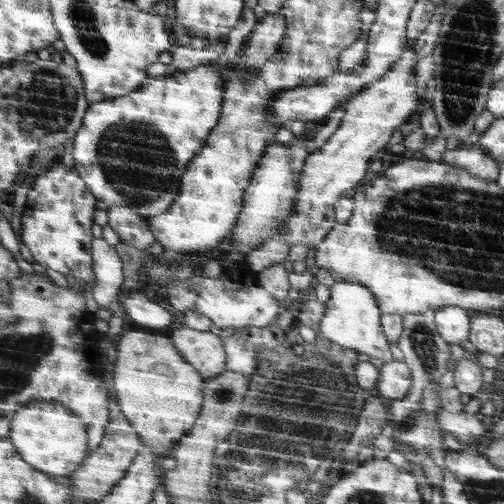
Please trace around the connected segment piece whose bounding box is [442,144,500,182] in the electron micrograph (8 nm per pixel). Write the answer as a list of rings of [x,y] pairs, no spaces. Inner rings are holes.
[[[480,144],[473,146],[460,145],[455,150],[446,150],[443,154],[442,161],[450,163],[454,168],[467,170],[474,176],[479,176],[482,180],[488,182],[496,181],[499,175],[500,163],[494,161],[492,157],[488,157]]]

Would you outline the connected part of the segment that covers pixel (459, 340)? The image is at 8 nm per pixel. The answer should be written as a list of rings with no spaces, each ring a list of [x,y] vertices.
[[[452,305],[440,307],[433,313],[438,334],[447,343],[468,345],[471,317],[468,316],[466,309]]]

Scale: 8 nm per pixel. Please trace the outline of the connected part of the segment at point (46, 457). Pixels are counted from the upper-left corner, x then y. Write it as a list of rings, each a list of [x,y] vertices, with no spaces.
[[[47,400],[32,402],[15,413],[12,420],[13,429],[10,437],[22,456],[50,476],[70,478],[83,467],[92,452],[89,445],[91,433],[89,425],[65,404]]]

